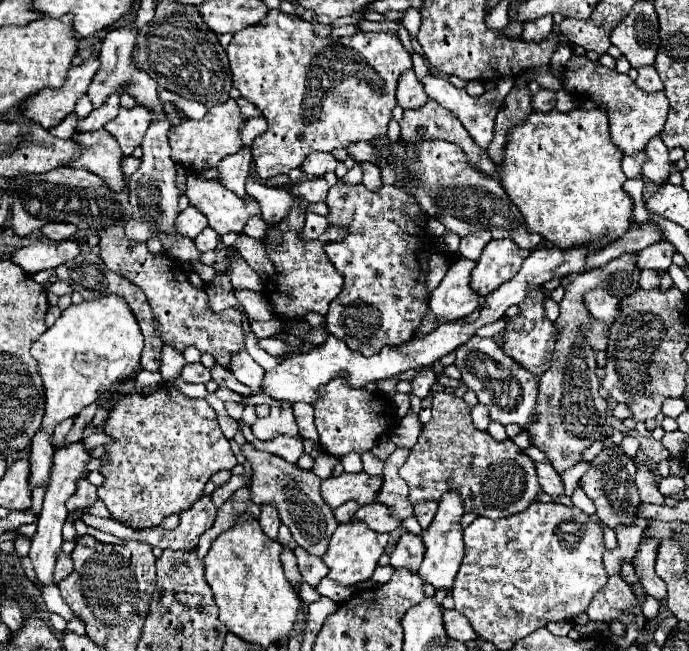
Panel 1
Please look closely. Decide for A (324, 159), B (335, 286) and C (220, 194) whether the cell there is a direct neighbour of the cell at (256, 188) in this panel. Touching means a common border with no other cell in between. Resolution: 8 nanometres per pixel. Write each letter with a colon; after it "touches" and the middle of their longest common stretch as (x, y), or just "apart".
A: apart
B: touches (291, 205)
C: touches (257, 203)

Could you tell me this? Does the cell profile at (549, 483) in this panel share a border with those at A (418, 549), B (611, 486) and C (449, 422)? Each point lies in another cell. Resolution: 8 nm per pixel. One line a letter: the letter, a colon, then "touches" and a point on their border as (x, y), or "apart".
A: apart
B: apart
C: touches (537, 477)

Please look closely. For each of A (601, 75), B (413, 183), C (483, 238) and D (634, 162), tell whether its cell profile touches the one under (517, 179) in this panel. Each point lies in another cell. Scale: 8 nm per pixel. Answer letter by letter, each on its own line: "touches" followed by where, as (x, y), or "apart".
A: touches (608, 130)
B: touches (517, 208)
C: apart
D: touches (621, 167)

